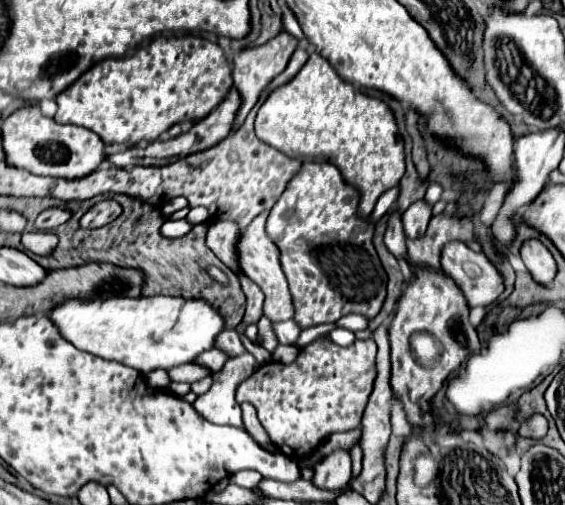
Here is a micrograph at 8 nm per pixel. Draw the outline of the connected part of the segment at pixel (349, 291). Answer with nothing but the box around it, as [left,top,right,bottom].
[267,162,387,328]

